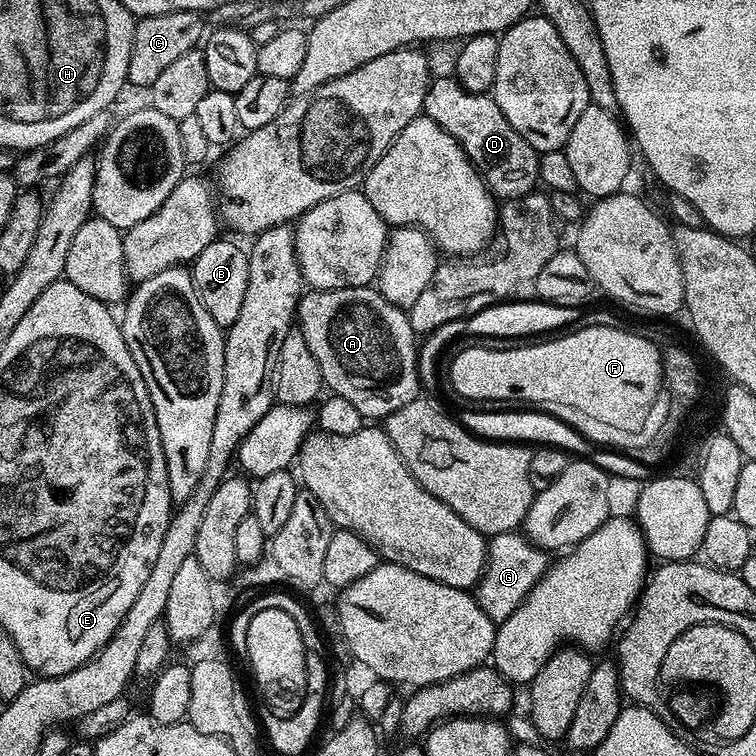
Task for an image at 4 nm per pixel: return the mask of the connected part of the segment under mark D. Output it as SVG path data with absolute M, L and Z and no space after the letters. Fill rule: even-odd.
M451 75L440 76L431 81L424 99L423 115L429 116L450 138L462 146L464 153L470 158L472 165L479 170L484 184L503 202L524 196L528 192L537 191L540 184L538 162L540 157L536 149L506 122L506 114L498 110L491 95L482 92L470 92L463 88Z

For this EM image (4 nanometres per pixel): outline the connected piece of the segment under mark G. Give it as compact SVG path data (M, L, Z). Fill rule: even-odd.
M519 531L498 534L488 540L488 561L484 564L484 572L476 583L474 595L478 606L486 610L486 618L490 618L499 626L503 620L510 618L518 606L534 590L534 586L544 576L550 563L549 553L530 543L527 536Z

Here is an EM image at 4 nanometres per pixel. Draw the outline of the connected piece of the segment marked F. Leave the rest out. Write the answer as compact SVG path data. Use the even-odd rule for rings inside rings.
M608 324L584 327L565 331L555 338L525 343L528 344L525 348L464 348L453 358L448 368L448 380L453 390L468 400L525 400L528 403L525 405L550 412L566 424L579 425L593 442L611 432L616 440L632 436L636 431L637 435L642 428L640 420L649 419L648 411L651 408L653 411L662 392L660 380L663 381L665 375L661 349L649 337L647 340L624 328L611 328Z

